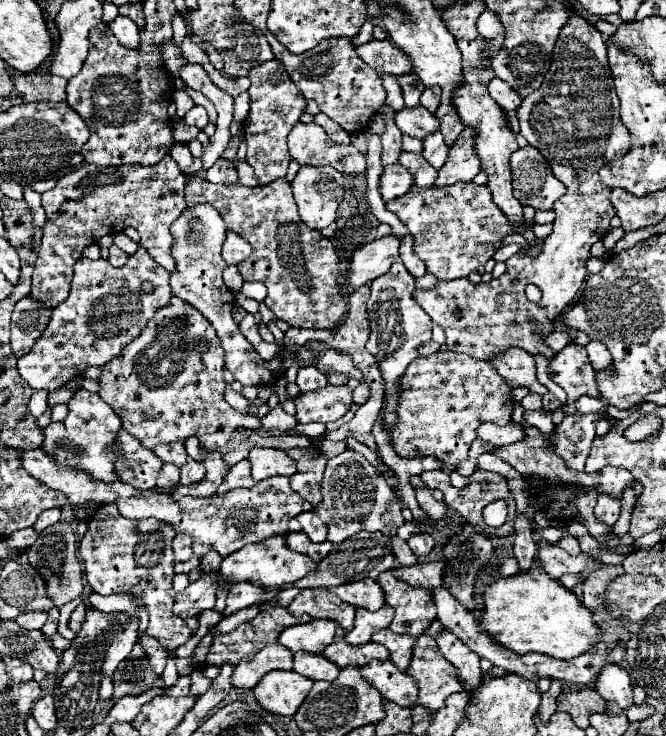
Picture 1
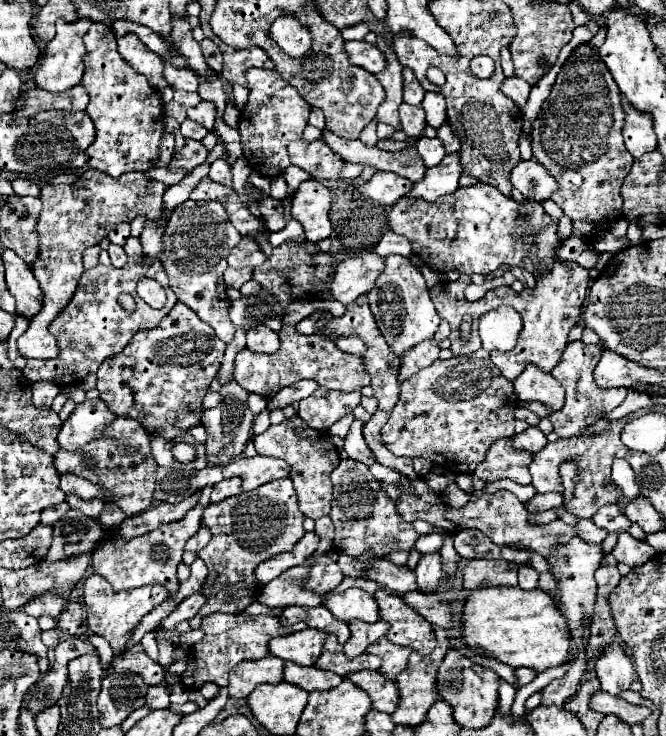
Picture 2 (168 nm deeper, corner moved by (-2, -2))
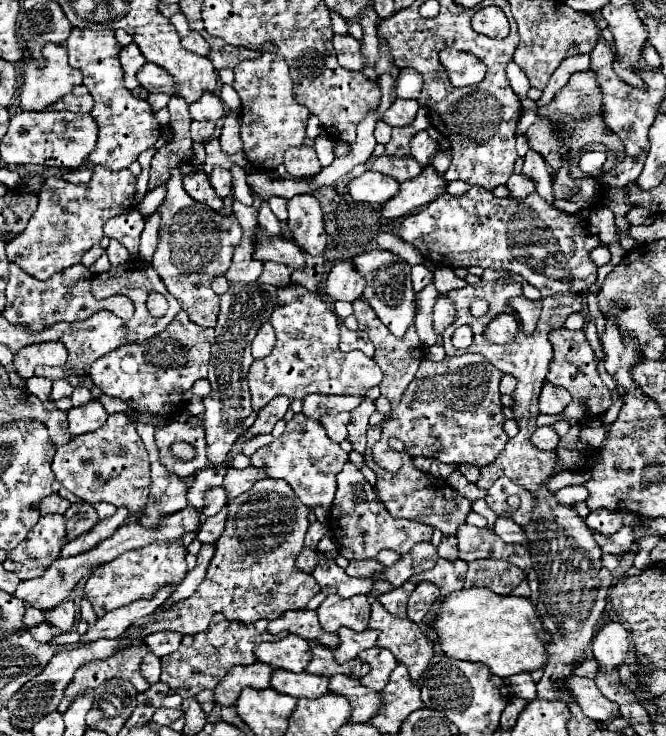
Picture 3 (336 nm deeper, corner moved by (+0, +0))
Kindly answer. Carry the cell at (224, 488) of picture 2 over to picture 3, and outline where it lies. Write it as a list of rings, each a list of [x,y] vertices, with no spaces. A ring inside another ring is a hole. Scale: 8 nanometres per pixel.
[[[210,488],[210,492],[206,492],[204,496],[204,506],[202,506],[204,516],[214,516],[218,510],[222,510],[226,502],[228,502],[226,492],[222,492],[222,488]]]

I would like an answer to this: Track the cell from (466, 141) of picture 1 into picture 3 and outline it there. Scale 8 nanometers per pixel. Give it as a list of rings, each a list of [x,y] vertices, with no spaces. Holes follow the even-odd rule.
[[[426,166],[414,180],[406,180],[400,184],[398,196],[388,200],[382,206],[382,216],[386,220],[398,220],[410,216],[414,210],[430,204],[436,196],[446,190],[446,180],[436,174],[432,166]]]

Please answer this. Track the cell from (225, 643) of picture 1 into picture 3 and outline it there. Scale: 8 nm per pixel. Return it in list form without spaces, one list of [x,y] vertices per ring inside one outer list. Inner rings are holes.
[[[214,614],[206,632],[194,636],[192,646],[180,646],[170,656],[164,656],[162,662],[162,676],[160,682],[168,684],[170,694],[180,694],[182,698],[194,698],[198,692],[210,688],[214,690],[216,684],[224,678],[224,674],[232,666],[248,666],[254,664],[254,648],[260,642],[276,642],[278,636],[266,632],[268,620],[260,620],[258,624],[242,624],[230,622],[222,614]]]

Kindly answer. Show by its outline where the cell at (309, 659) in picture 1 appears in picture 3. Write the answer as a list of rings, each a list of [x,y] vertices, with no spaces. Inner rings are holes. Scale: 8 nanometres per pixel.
[[[274,670],[270,688],[276,692],[294,696],[294,698],[318,698],[328,692],[328,678],[326,676],[314,676],[308,672],[286,672],[286,670]]]

